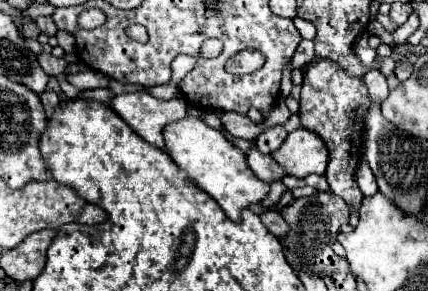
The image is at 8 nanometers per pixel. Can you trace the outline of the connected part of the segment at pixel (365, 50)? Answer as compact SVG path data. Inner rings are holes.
M361 34L355 42L355 54L361 60L363 65L371 67L371 64L375 60L377 53L376 50L371 48L368 44L368 34Z

